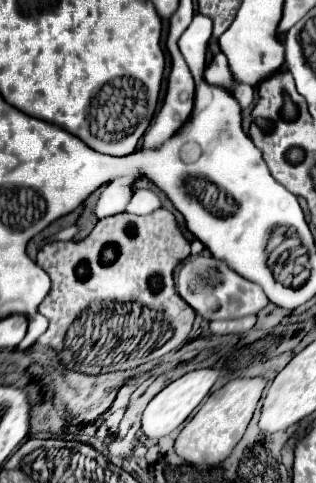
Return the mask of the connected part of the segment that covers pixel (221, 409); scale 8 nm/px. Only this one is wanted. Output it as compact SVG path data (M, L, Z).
M236 378L220 390L212 392L196 416L182 428L176 438L174 450L190 464L218 464L230 456L230 450L246 432L246 426L256 410L256 404L266 386L264 378Z

